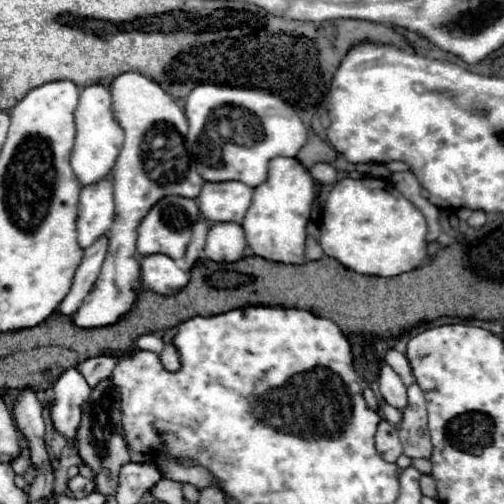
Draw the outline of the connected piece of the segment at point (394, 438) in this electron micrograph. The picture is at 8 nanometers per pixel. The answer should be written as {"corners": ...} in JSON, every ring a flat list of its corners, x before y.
{"corners":[[384,419,378,423,376,449,382,455,382,459,386,459,388,463,394,463,402,455,402,445,400,445,400,439,398,439,398,429,392,423,384,421]]}

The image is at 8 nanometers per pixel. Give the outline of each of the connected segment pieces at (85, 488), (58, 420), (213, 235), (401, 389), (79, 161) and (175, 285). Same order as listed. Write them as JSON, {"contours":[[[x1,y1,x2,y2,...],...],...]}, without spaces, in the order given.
{"contours":[[[76,475,76,477,72,477,68,481,68,487,70,487,70,491,72,491,74,497,84,497,84,495,88,495,88,493,94,491,94,481,86,479,82,475]],[[76,369,64,371,52,387,52,405,50,419,54,429,66,439,76,437,76,429,80,425,82,405,90,395,88,383]],[[214,223,208,231,204,257,218,263,232,263,242,257,244,247,244,229,238,223]],[[382,363,380,369,380,395,384,397,386,403,390,403,396,409,406,407,406,387,402,379,394,373,394,369,386,363]],[[102,83,84,87,74,117,76,117,76,143,72,151,72,169,82,185,90,185,104,179,110,173,124,141,124,131,120,129,120,123,114,117,110,87]],[[148,255,148,257,136,257,142,271,142,285,148,289,160,293,160,295,172,295,186,287,188,273,184,273,170,257,166,255]]]}

